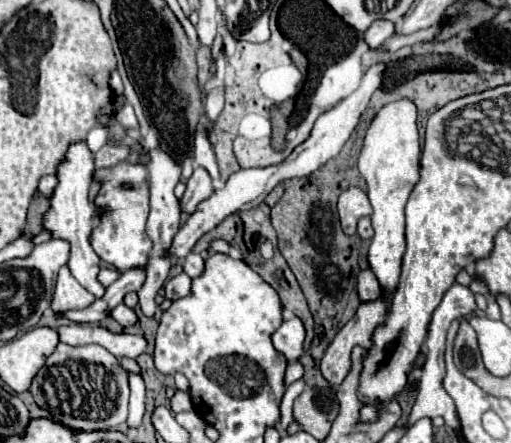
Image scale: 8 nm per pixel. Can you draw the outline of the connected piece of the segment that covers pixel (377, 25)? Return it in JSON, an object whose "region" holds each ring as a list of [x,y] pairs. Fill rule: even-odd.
{"region":[[[375,20],[371,24],[371,28],[365,32],[365,42],[371,46],[371,48],[379,48],[385,40],[389,40],[395,32],[395,26],[393,22],[389,20]]]}

